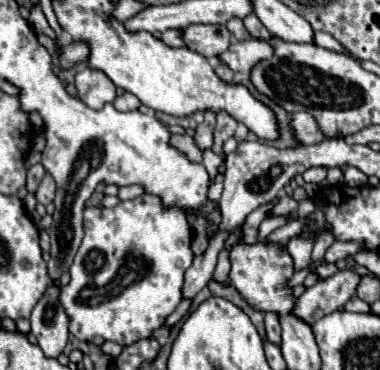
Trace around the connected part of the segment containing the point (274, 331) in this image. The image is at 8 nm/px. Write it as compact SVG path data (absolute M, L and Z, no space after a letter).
M264 313L264 325L266 325L266 339L274 345L280 345L280 317L278 313Z

